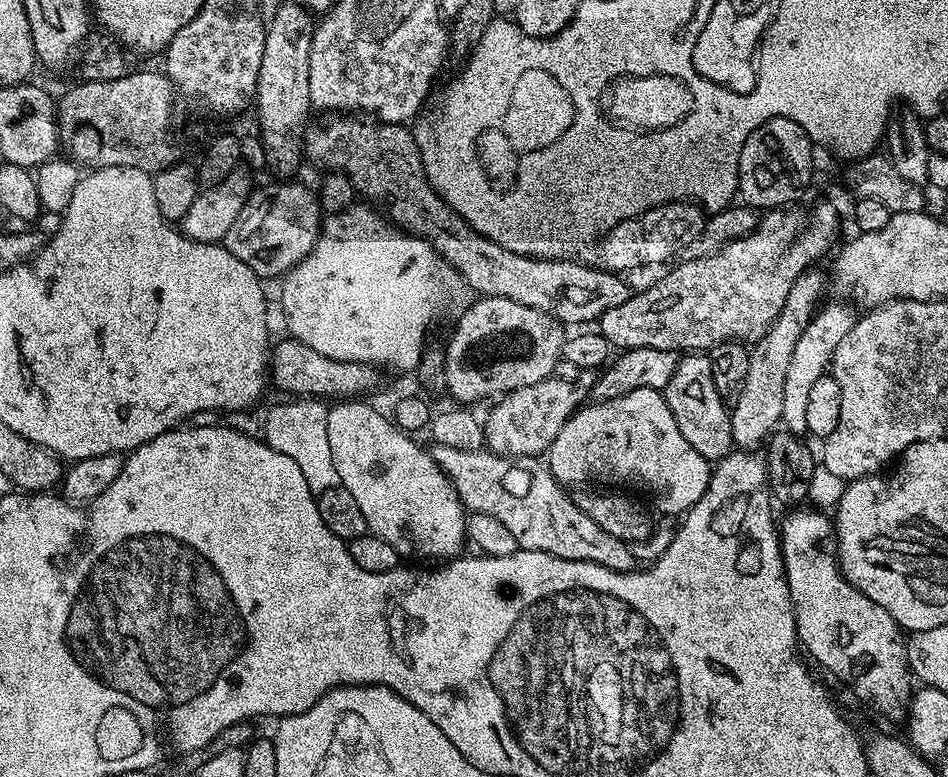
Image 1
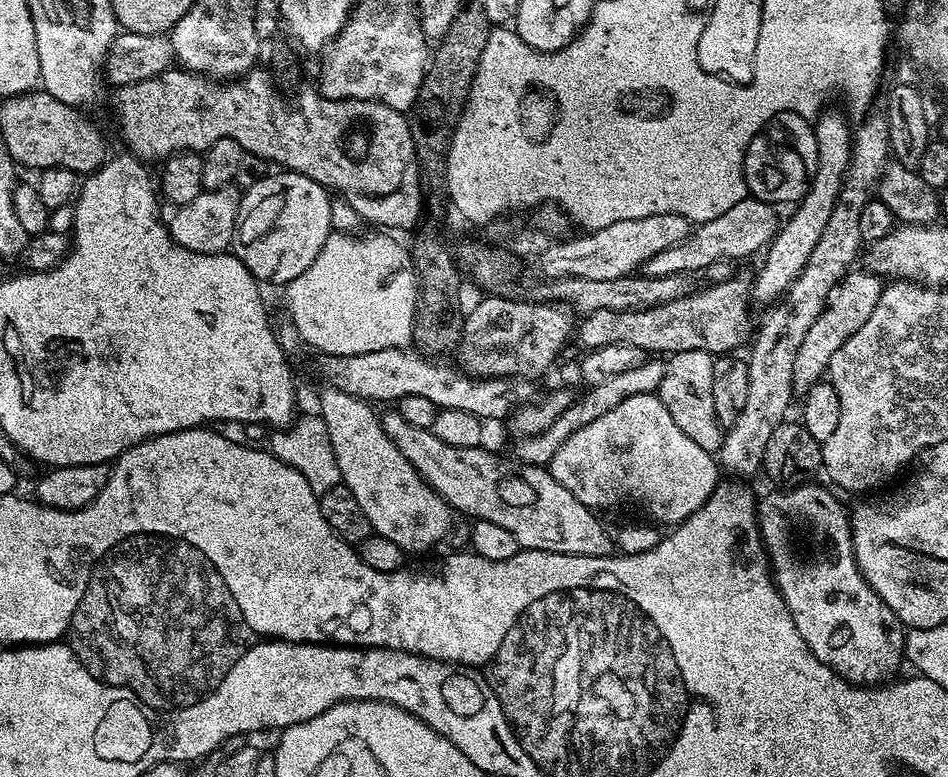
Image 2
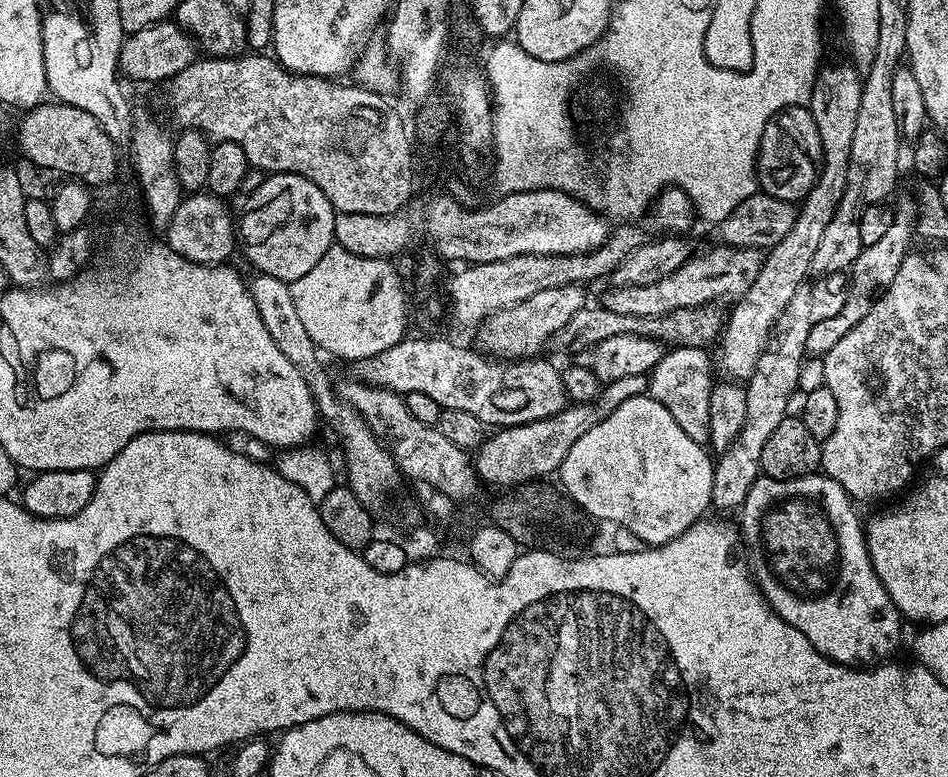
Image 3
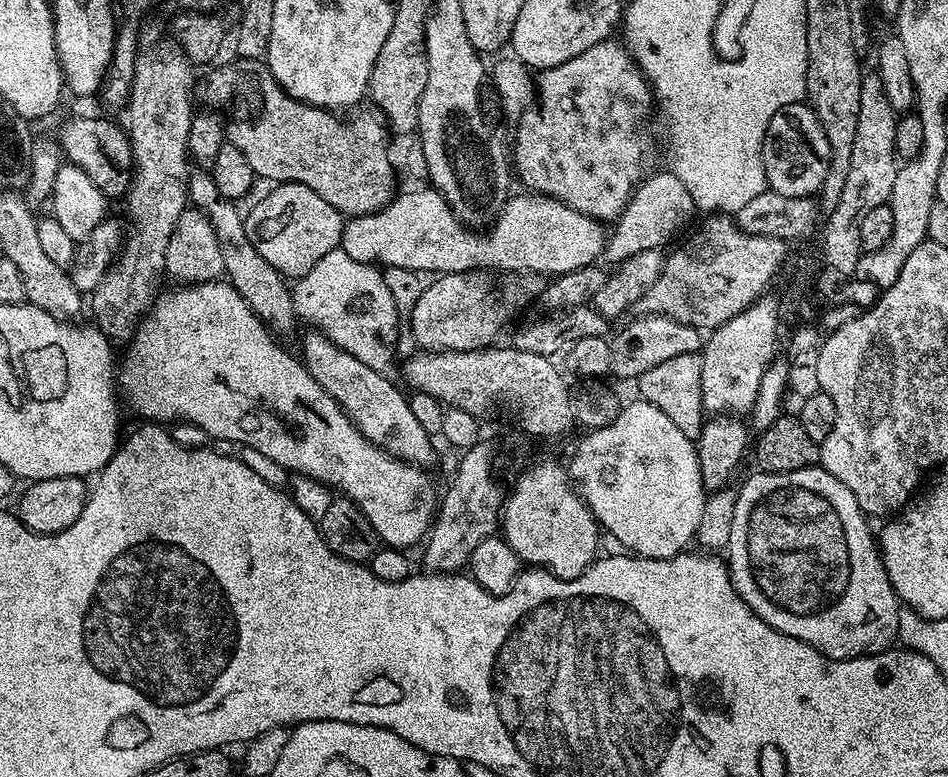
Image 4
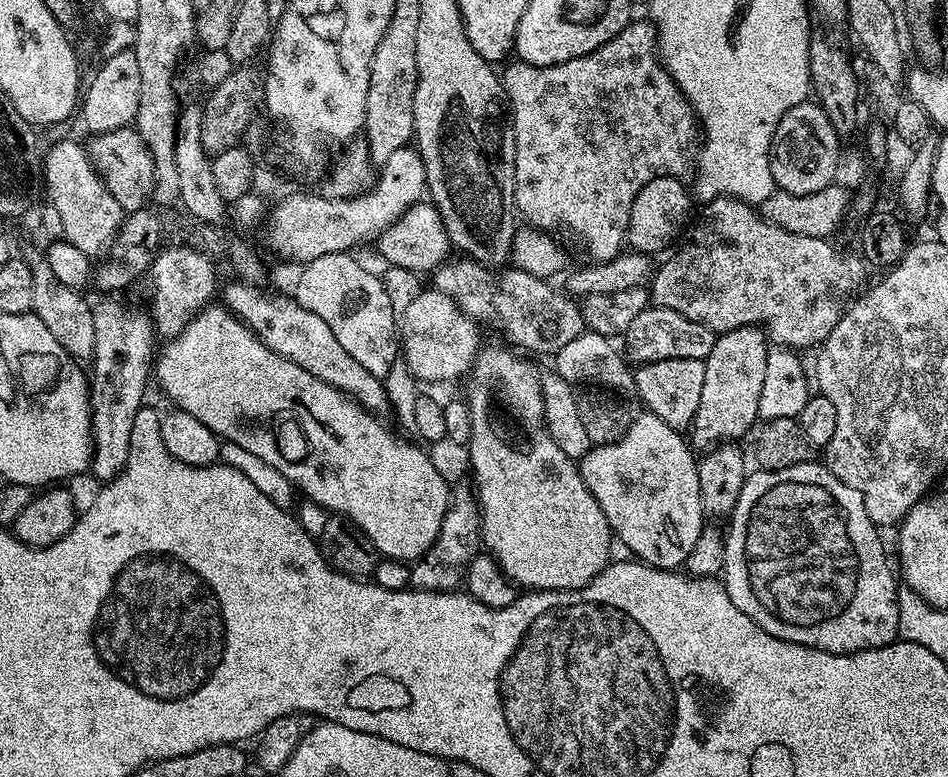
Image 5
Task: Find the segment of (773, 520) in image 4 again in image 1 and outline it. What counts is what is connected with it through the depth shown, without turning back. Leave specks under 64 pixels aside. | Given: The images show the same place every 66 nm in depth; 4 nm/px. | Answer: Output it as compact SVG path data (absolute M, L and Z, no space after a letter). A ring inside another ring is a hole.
M808 506L789 512L792 513L785 520L779 521L778 533L784 555L784 573L796 615L797 641L805 653L808 651L826 671L833 672L858 699L868 700L870 707L877 708L882 715L892 720L903 721L914 695L914 677L908 666L905 633L894 622L894 618L890 618L890 614L878 606L878 602L870 602L870 598L859 592L840 571L833 521L829 517L827 520L820 512L811 512Z

